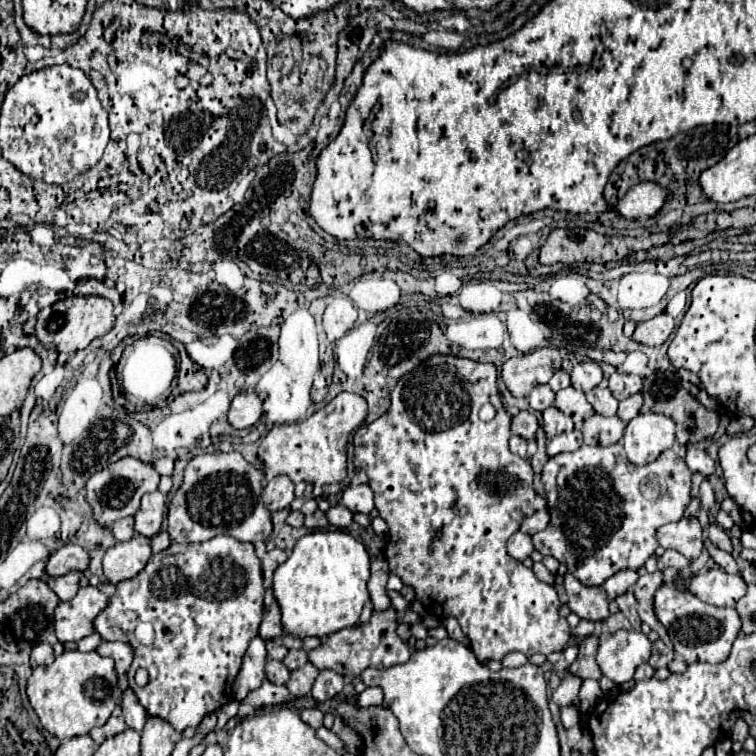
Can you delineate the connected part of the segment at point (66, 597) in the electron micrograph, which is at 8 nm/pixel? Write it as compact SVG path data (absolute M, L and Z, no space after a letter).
M70 571L62 577L56 577L50 581L50 587L54 589L54 593L60 597L60 601L70 601L78 589L80 589L80 577L82 577L82 571Z

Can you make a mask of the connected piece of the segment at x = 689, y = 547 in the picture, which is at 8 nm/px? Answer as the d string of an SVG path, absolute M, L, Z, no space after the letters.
M696 515L682 517L678 523L662 525L656 531L656 539L664 549L676 549L688 559L696 559L700 555L700 551L704 549L702 525L696 519Z

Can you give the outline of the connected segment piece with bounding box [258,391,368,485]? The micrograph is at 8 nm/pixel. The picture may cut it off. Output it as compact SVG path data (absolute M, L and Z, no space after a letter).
M340 393L320 411L292 425L274 425L262 439L258 457L274 475L288 475L294 483L306 481L312 485L340 483L346 477L348 435L364 423L368 415L366 399L356 393Z

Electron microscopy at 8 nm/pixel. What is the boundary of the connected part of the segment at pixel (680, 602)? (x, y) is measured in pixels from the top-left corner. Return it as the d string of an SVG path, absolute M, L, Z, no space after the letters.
M664 583L656 591L654 607L656 607L658 619L668 629L674 651L680 657L684 657L686 663L696 663L696 661L722 663L722 661L726 661L730 647L736 641L740 627L742 627L740 615L736 613L736 609L718 609L714 605L700 601L698 597L694 597L688 591L680 593L674 585L668 585L668 583Z

